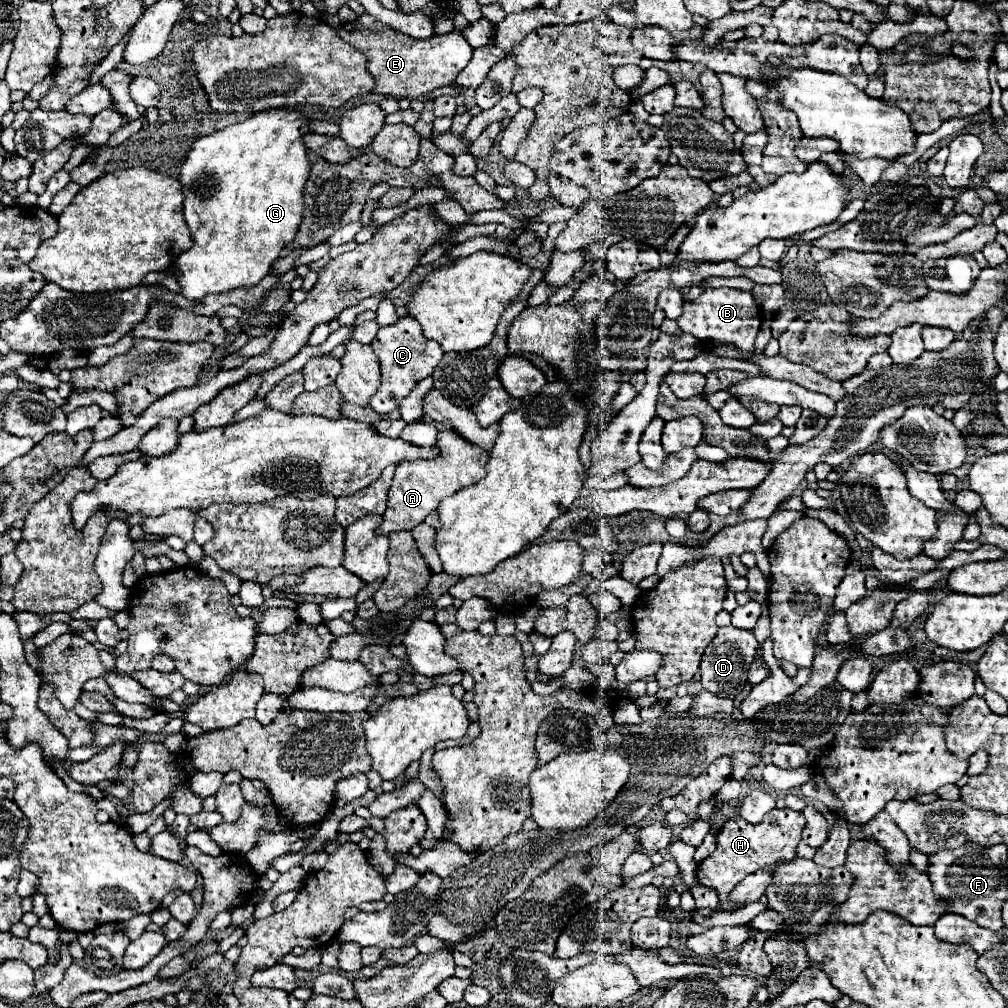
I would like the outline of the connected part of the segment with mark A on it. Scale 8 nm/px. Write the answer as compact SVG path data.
M442 430L436 446L440 448L440 456L436 460L414 460L396 466L396 474L388 490L388 508L384 510L382 524L376 528L376 532L390 534L396 530L412 530L438 508L440 500L476 484L476 480L482 480L486 474L488 456L480 448L474 448L474 444L468 444L464 438L454 436L454 432Z

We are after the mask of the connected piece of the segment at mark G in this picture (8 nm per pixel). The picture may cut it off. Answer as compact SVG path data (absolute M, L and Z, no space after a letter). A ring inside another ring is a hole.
M270 110L194 142L178 178L186 196L184 220L192 234L192 248L174 260L176 282L184 298L200 302L208 294L218 296L242 286L256 286L280 250L294 240L302 220L302 190L308 180L306 146L300 140L306 132L306 116L288 110Z

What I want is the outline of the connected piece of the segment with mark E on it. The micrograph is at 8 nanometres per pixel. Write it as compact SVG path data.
M372 20L372 32L346 32L342 40L356 46L368 58L368 72L376 78L376 88L372 92L402 98L418 98L432 92L434 88L452 84L456 74L468 64L472 56L470 46L452 48L440 42L414 40L376 20Z

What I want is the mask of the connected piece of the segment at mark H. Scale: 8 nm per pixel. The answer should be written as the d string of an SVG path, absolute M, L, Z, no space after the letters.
M774 808L772 812L768 812L768 816L764 816L764 820L760 824L748 824L740 816L732 816L716 836L718 848L706 860L700 862L698 882L718 892L720 904L724 910L736 910L736 908L728 906L728 902L726 902L730 890L744 876L748 876L760 868L766 868L768 864L796 858L796 846L800 842L802 828L804 828L802 812L794 812L788 808L784 808L784 810Z

